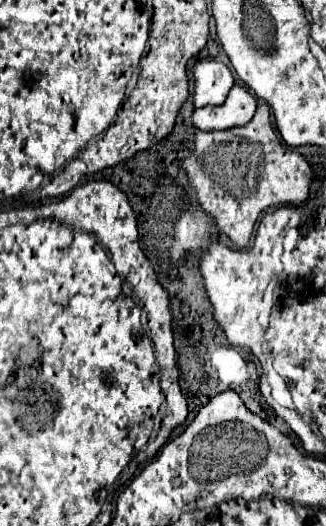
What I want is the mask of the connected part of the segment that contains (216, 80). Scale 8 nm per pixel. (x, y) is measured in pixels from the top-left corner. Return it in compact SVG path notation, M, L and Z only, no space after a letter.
M198 60L192 66L194 76L194 108L204 106L220 106L230 88L234 86L234 76L230 68L216 60Z

